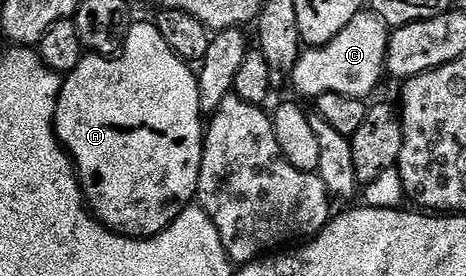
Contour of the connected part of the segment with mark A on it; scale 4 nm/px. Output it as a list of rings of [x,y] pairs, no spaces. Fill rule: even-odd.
[[[142,20],[128,31],[121,53],[112,57],[83,56],[82,62],[71,73],[65,74],[62,90],[58,96],[58,106],[54,112],[54,132],[58,134],[58,140],[62,142],[63,149],[70,154],[74,167],[78,171],[78,184],[82,187],[82,196],[90,212],[113,233],[119,233],[125,237],[155,237],[157,233],[167,229],[197,198],[204,144],[204,114],[200,107],[200,91],[192,84],[195,77],[195,70],[178,57],[176,51],[168,47],[168,43],[164,43],[164,35],[160,35],[157,24],[150,22],[149,25]],[[150,77],[158,77],[158,85],[162,88],[162,98],[159,99],[158,105],[150,105],[148,98],[141,97],[142,89],[150,89],[154,85]]]

